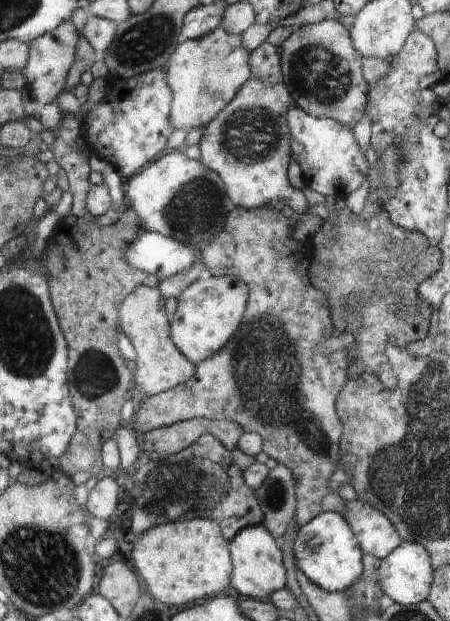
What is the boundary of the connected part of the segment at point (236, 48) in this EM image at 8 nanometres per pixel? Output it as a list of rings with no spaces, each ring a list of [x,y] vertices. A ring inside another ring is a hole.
[[[223,27],[195,40],[180,43],[163,68],[173,92],[171,123],[184,131],[206,127],[251,78],[251,52],[241,45],[243,38]]]

